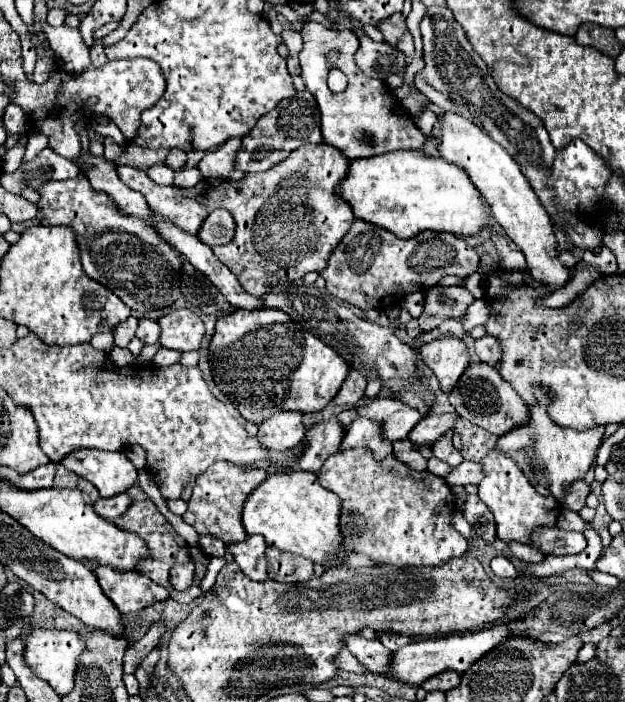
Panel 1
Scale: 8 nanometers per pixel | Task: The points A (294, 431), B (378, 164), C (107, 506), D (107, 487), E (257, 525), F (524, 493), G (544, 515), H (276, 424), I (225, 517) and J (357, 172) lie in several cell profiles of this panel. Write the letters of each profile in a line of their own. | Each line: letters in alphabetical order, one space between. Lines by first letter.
A H
B J
C
D
E
F G
I

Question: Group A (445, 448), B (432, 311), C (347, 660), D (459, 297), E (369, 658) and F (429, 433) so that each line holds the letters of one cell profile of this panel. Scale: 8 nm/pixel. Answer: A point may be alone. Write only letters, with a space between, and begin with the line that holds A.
A
B D
C
E
F

